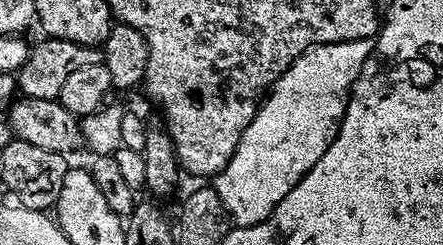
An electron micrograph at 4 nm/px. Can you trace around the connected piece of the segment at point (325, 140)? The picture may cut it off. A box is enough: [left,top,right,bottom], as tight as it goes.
[214,39,373,226]

